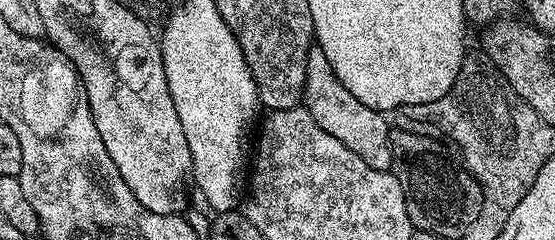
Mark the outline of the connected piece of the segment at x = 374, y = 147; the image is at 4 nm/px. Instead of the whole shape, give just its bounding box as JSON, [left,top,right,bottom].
[302,49,392,170]

